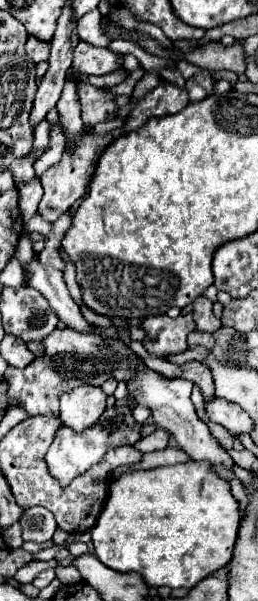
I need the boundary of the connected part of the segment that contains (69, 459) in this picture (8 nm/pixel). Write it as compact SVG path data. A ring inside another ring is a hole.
M120 406L114 408L114 410L106 410L100 418L98 424L94 424L92 428L84 430L84 432L74 432L70 430L68 426L62 426L58 432L56 432L56 438L46 454L46 462L48 462L48 468L50 468L50 474L62 484L62 486L68 486L78 474L84 474L92 464L100 462L102 456L106 454L108 448L114 448L114 446L122 446L122 444L136 444L140 440L140 428L142 424L138 424L134 418L132 418L132 412L128 406Z

